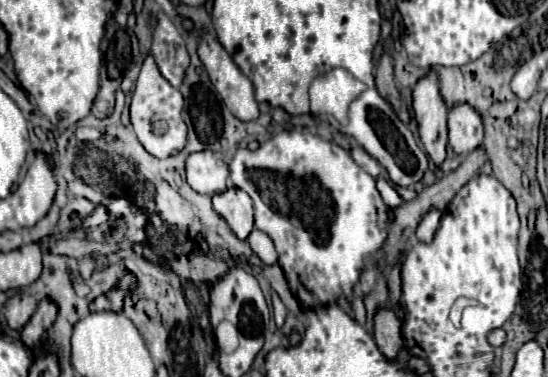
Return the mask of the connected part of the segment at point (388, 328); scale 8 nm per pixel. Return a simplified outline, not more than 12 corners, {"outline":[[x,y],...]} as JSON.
{"outline":[[390,306],[374,318],[374,340],[390,360],[402,348],[400,320]]}

